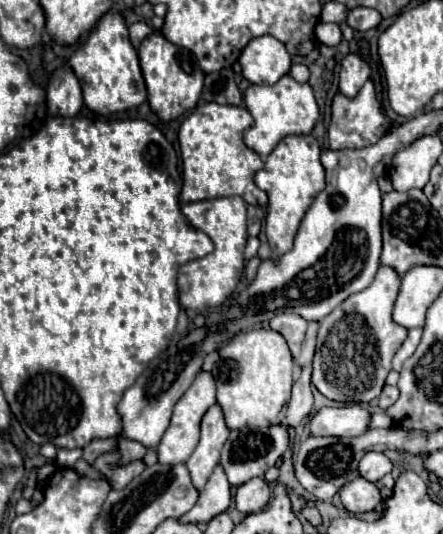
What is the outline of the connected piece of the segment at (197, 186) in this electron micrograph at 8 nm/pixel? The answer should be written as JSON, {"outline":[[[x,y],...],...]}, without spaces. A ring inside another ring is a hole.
{"outline":[[[204,103],[198,105],[190,117],[186,117],[178,131],[182,153],[182,193],[180,201],[204,201],[216,197],[240,195],[246,203],[266,207],[268,195],[256,187],[254,175],[264,167],[260,155],[246,147],[242,135],[254,123],[246,107]]]}

